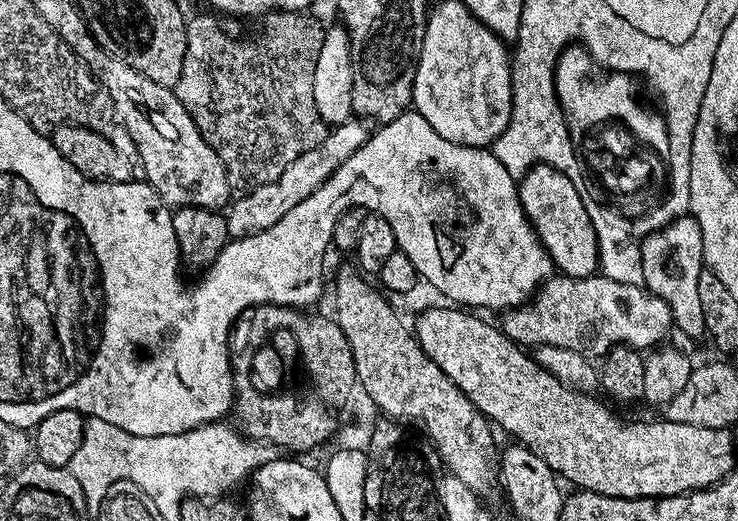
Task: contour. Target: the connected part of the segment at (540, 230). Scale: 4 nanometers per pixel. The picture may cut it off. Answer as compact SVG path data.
M535 164L524 173L518 191L524 217L532 225L541 247L552 260L555 271L570 278L597 275L600 267L597 228L587 216L581 189L556 168L551 168L548 164Z

